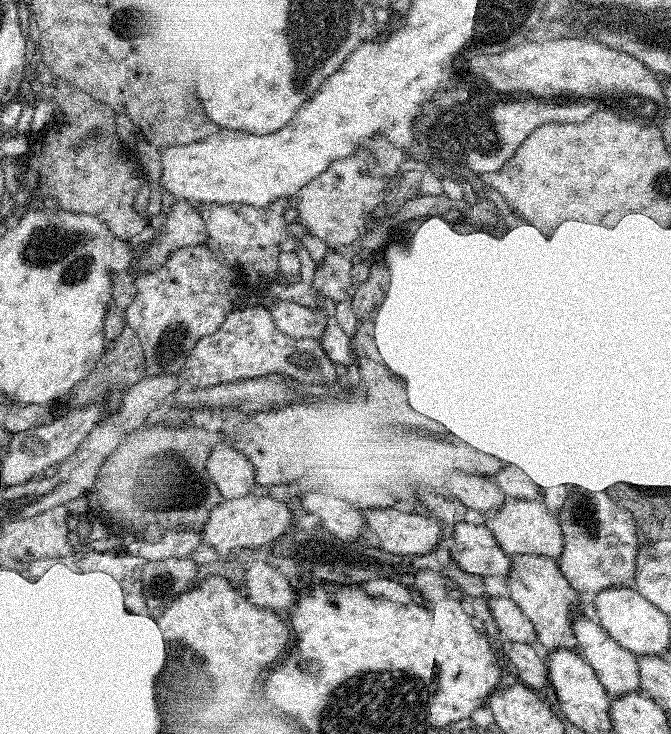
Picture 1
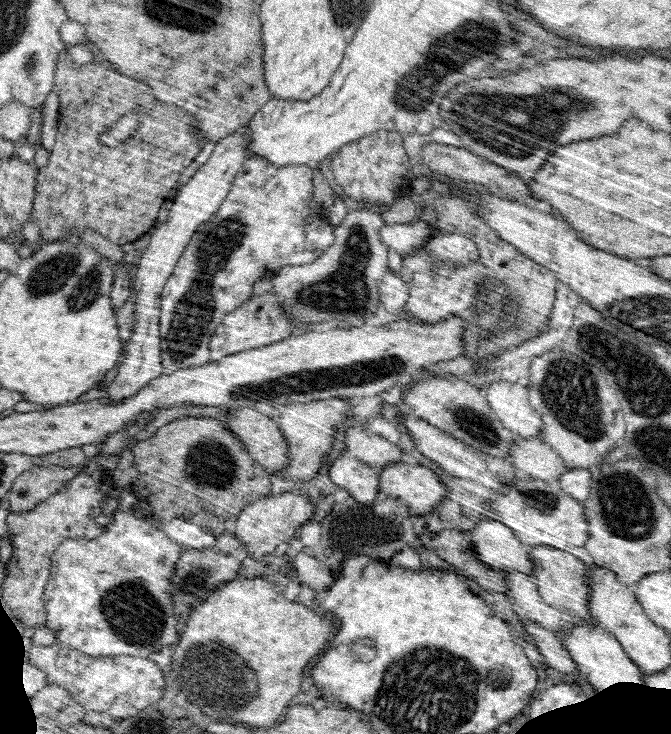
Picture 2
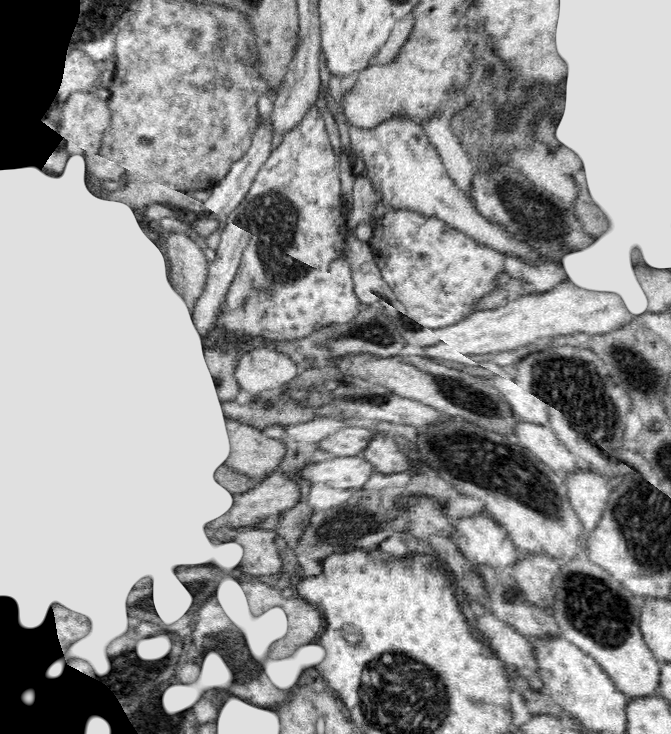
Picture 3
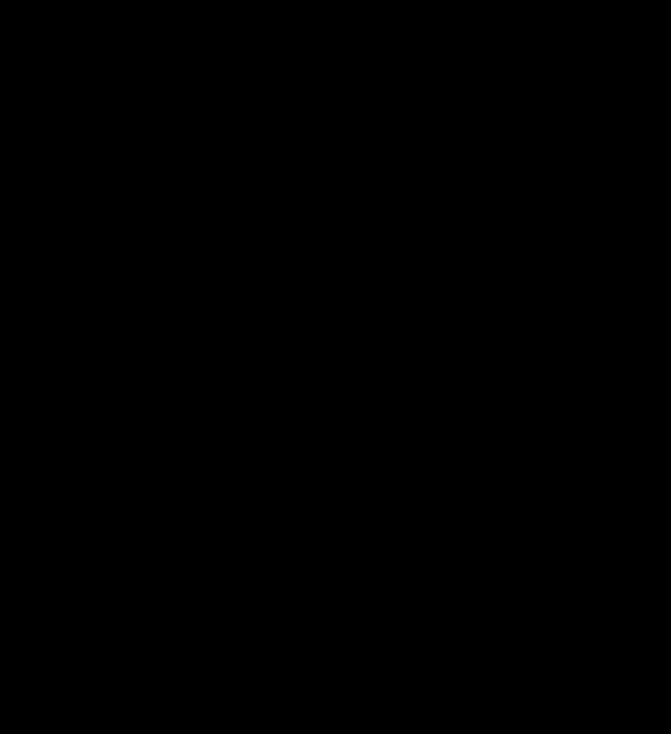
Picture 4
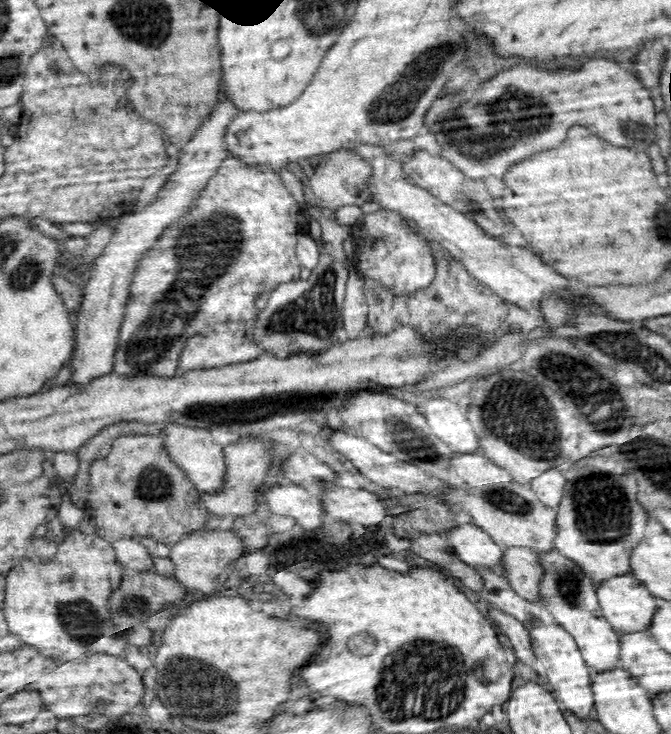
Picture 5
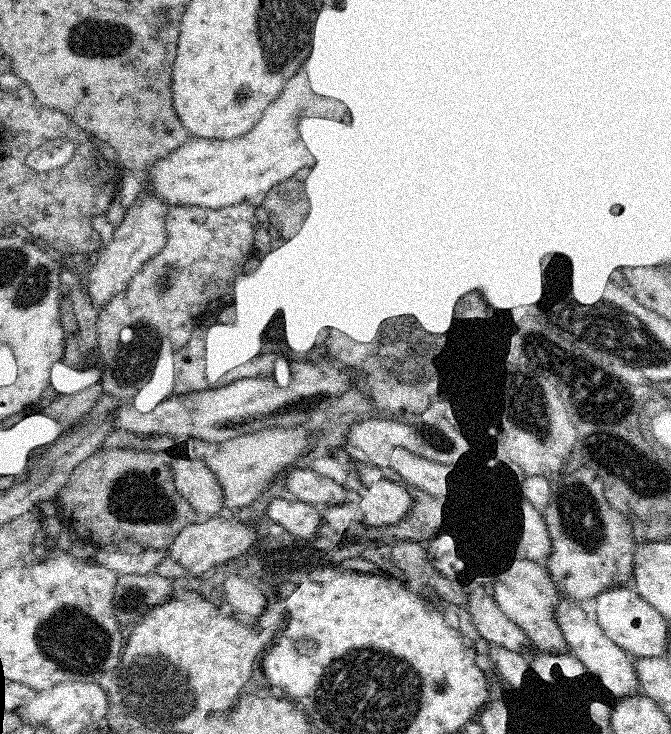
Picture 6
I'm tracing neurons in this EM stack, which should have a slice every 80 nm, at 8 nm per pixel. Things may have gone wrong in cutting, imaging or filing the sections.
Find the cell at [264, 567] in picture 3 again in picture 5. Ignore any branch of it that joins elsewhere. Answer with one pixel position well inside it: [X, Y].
[198, 559]

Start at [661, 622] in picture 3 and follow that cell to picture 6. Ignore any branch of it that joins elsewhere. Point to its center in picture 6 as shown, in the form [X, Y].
[625, 617]

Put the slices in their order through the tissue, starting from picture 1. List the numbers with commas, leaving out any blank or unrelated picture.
1, 6, 2, 5, 3

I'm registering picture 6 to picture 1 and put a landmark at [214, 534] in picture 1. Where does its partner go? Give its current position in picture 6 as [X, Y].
[190, 547]

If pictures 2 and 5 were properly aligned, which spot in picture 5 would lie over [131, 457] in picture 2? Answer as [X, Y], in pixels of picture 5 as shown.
[79, 468]

